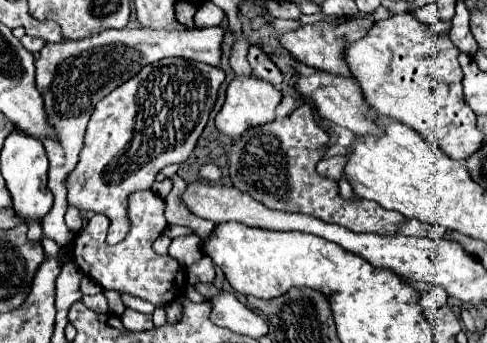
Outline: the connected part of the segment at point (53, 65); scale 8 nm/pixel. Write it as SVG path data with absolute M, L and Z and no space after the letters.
M221 27L207 29L111 29L91 39L83 41L65 41L65 43L47 43L35 61L35 83L45 101L47 123L55 129L55 137L39 137L49 159L49 189L54 195L53 209L43 219L43 235L53 239L59 246L66 245L73 237L63 215L67 211L67 190L63 181L67 173L75 167L77 155L83 147L85 127L95 105L115 87L129 81L145 65L161 61L165 57L181 57L189 61L199 61L207 65L219 65L221 59Z

